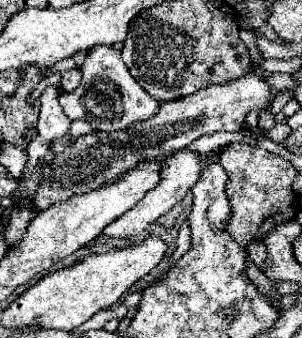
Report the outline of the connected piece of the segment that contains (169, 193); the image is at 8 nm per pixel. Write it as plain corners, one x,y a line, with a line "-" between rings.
179,150
177,154
171,156
171,160
167,158
163,162
163,170
161,170
161,180
155,188
151,188
143,200
139,200
139,204
131,210
127,210
123,216
119,216
119,220
111,222
103,234
111,236
111,238
123,238
123,236
139,236
147,230
147,226
151,222
155,222
161,214
165,214
167,210
171,210
191,188
193,184
199,180
199,172
201,172
201,156
193,150

